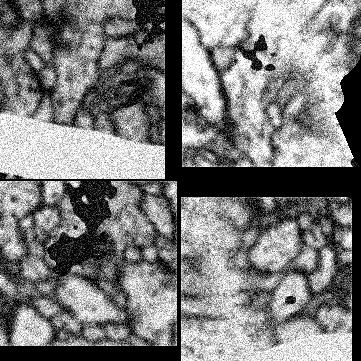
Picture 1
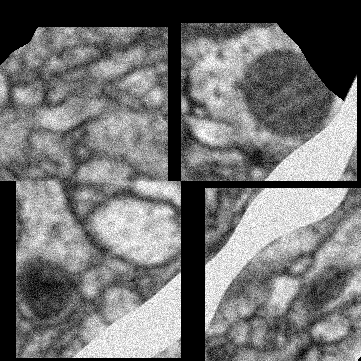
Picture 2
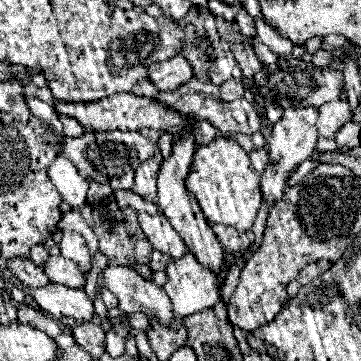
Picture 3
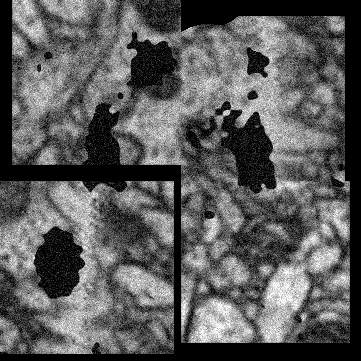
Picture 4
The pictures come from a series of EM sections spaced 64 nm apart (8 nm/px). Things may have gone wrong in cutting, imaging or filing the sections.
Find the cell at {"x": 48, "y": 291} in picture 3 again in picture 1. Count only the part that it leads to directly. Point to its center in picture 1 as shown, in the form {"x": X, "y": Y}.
{"x": 88, "y": 304}

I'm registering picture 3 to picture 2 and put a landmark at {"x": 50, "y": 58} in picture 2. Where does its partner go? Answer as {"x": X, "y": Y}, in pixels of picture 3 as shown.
{"x": 118, "y": 354}

